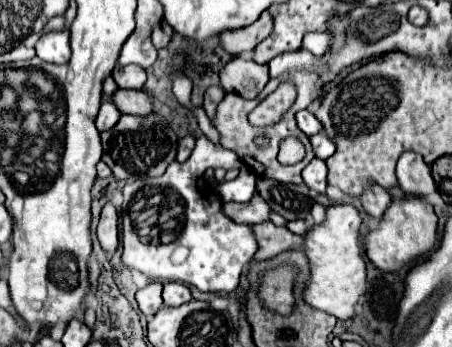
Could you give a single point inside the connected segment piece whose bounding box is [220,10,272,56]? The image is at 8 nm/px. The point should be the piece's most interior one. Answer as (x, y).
(235, 42)

